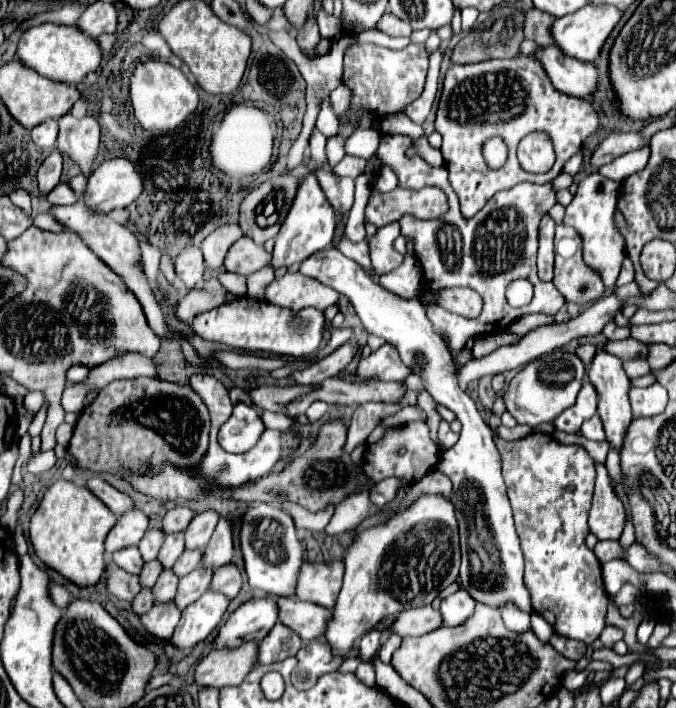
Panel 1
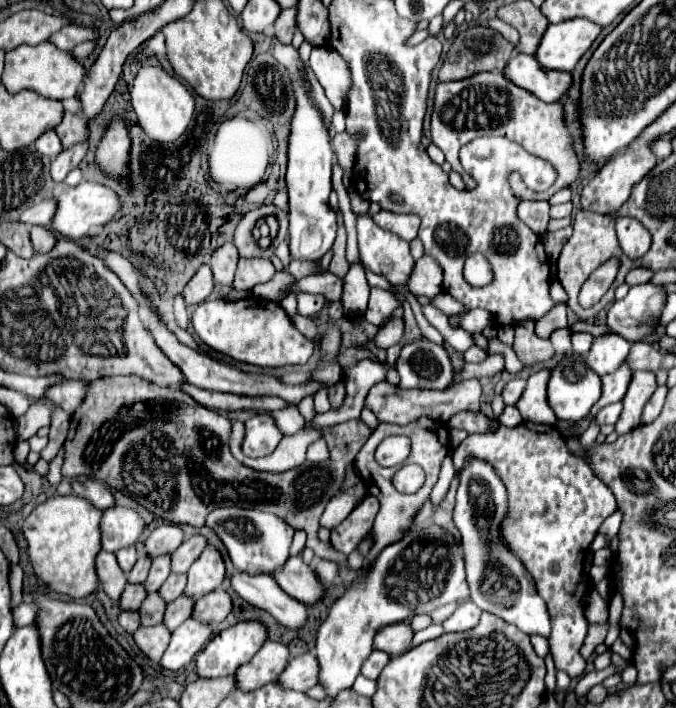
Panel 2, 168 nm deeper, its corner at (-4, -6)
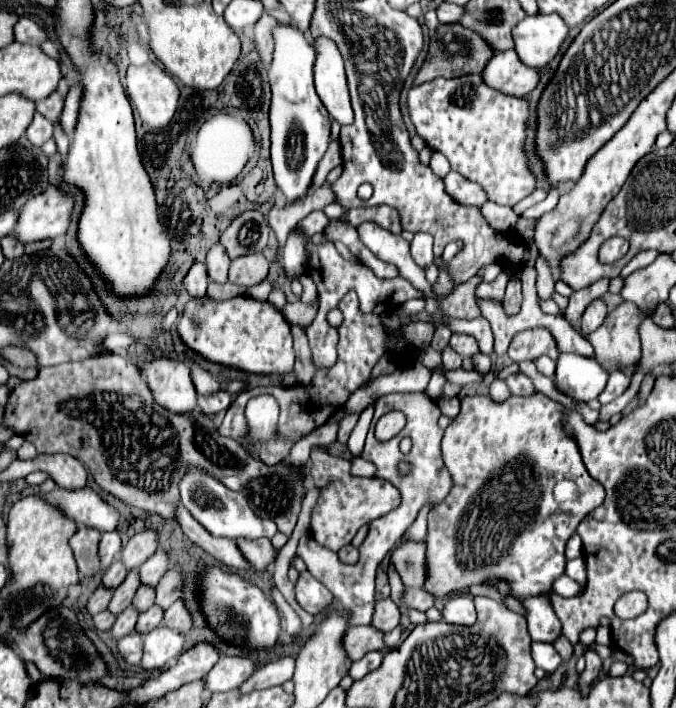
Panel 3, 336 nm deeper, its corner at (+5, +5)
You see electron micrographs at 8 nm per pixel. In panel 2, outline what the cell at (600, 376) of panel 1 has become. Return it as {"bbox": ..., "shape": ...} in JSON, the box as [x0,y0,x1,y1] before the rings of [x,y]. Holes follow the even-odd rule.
{"bbox":[584,334,630,376],"shape":[[[608,334],[604,338],[596,338],[590,352],[584,356],[584,362],[598,374],[606,376],[616,372],[622,366],[622,360],[626,358],[630,350],[630,342],[622,336]]]}

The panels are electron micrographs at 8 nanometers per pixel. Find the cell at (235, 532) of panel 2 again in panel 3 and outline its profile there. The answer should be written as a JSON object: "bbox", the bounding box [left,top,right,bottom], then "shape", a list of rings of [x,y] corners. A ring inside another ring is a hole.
{"bbox":[179,467,277,539],"shape":[[[201,467],[187,469],[187,473],[179,481],[179,493],[181,503],[189,509],[189,513],[193,513],[193,517],[197,517],[197,521],[201,521],[201,525],[205,525],[205,529],[209,529],[209,533],[217,537],[259,539],[273,537],[277,533],[277,525],[271,519],[255,517],[255,513],[251,513],[249,503],[245,501],[245,497],[241,497],[241,493],[227,489],[225,485],[221,485],[221,481],[217,481],[211,473],[207,473]]]}

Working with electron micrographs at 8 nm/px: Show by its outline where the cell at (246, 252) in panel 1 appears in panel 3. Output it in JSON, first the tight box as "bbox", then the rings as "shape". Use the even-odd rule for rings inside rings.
{"bbox":[229,253,269,287],"shape":[[[261,253],[253,255],[243,255],[231,261],[229,269],[229,283],[241,285],[241,287],[251,287],[261,283],[267,277],[269,263]]]}

